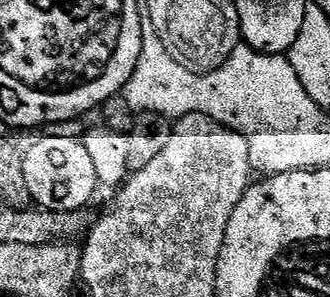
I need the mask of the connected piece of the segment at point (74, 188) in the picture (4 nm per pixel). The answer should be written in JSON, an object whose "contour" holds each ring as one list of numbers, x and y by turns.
{"contour":[[44,134,38,138,36,144,28,143,23,153,25,186,32,201,46,212,77,212,86,209,100,182,82,139,53,138]]}

